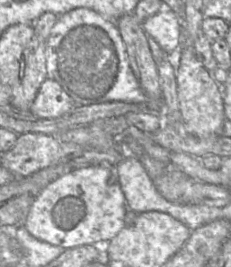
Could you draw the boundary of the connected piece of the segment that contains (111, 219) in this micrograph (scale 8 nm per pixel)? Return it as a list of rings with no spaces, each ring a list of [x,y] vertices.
[[[91,165],[78,168],[48,184],[36,197],[24,226],[35,238],[64,249],[110,241],[125,227],[126,200],[117,180],[116,167]]]

